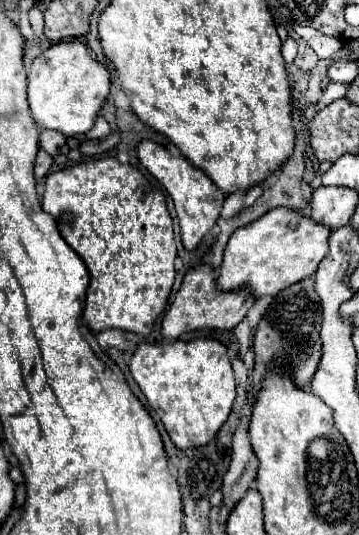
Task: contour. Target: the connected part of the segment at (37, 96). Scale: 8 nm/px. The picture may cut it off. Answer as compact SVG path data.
M57 42L31 62L29 72L29 108L33 122L43 130L61 132L67 138L87 134L95 116L109 94L109 72L89 56L87 46L73 42Z

